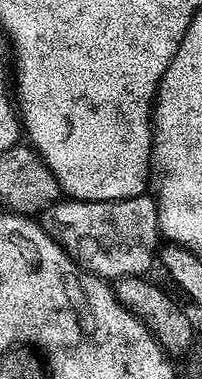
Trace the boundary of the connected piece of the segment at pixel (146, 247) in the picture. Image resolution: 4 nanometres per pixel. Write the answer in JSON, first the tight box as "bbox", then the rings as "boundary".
{"bbox":[43,196,159,279],"boundary":[[[152,196],[128,197],[122,201],[75,201],[58,199],[43,214],[45,230],[63,247],[63,251],[82,269],[96,277],[116,279],[118,277],[139,277],[148,274],[155,265],[158,252],[159,230],[157,228],[157,202]]]}

